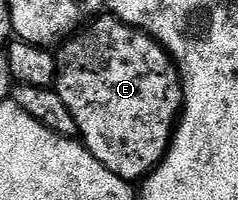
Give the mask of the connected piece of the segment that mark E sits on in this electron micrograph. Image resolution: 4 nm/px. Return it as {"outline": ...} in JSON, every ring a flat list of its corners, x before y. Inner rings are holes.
{"outline":[[111,16,97,17,91,24,85,25,79,32,71,35,59,47,56,54,56,81,54,88,58,92,58,96,62,96,62,101,65,102,66,108,70,108,70,116,74,116,74,120,78,124,78,128,80,129,79,137,83,141,84,147,99,162,106,164,106,168,110,168,110,172,114,172,114,176,122,176,127,182,133,184,147,178,155,170,156,166,159,165,161,160,164,159,169,146,172,144,172,135,176,129,180,112,184,109,184,85,180,83,180,71,176,69,176,63,161,48,160,43,150,37,145,30,135,30,134,27,127,26,121,18]]}

